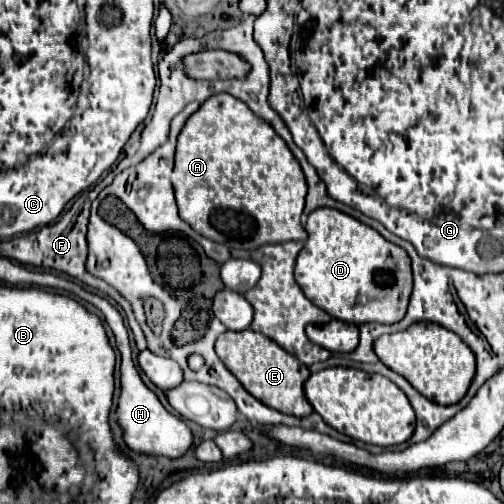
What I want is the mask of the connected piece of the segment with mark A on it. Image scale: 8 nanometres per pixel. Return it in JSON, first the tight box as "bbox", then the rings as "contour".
{"bbox":[172,94,306,250],"contour":[[[230,94],[210,96],[186,120],[178,136],[172,184],[180,218],[188,222],[198,234],[214,242],[222,242],[228,248],[256,250],[264,244],[306,240],[306,230],[300,222],[306,198],[306,180],[298,160],[266,120],[252,114],[252,110],[242,100],[236,100]]]}

